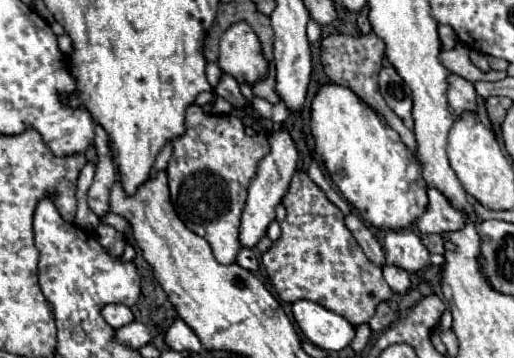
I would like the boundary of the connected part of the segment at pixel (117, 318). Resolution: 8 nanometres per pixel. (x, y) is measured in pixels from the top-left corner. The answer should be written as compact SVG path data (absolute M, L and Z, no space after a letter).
M106 305L106 307L102 309L102 315L104 315L104 319L106 319L114 329L118 329L118 327L128 325L128 323L134 321L134 315L132 315L130 307L126 307L126 305Z

